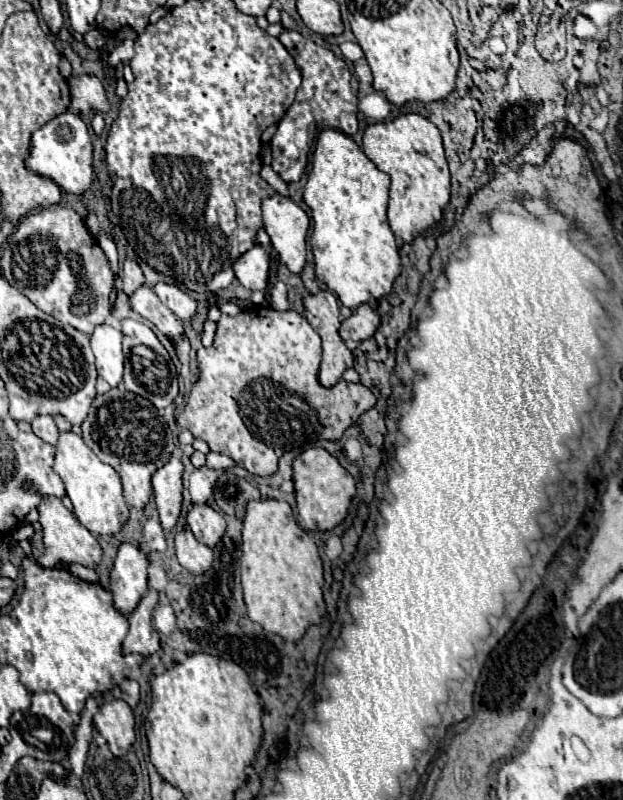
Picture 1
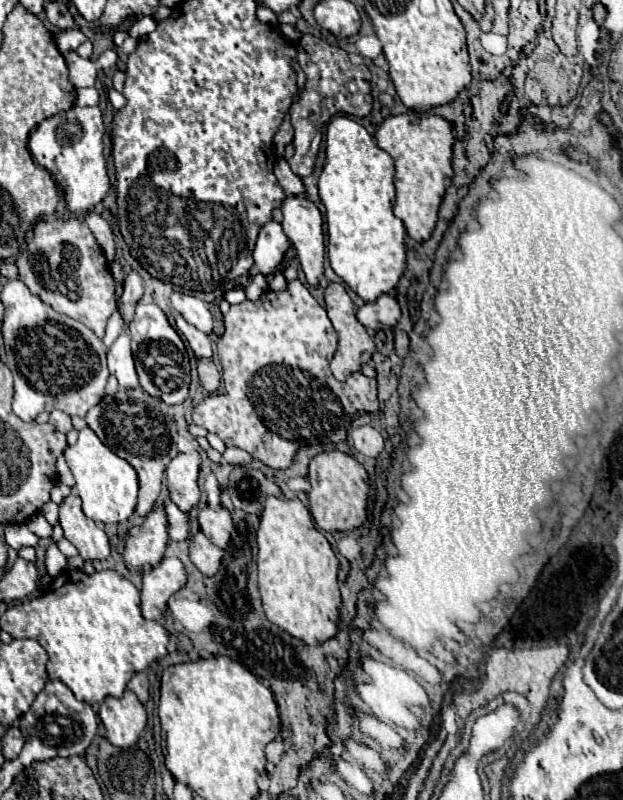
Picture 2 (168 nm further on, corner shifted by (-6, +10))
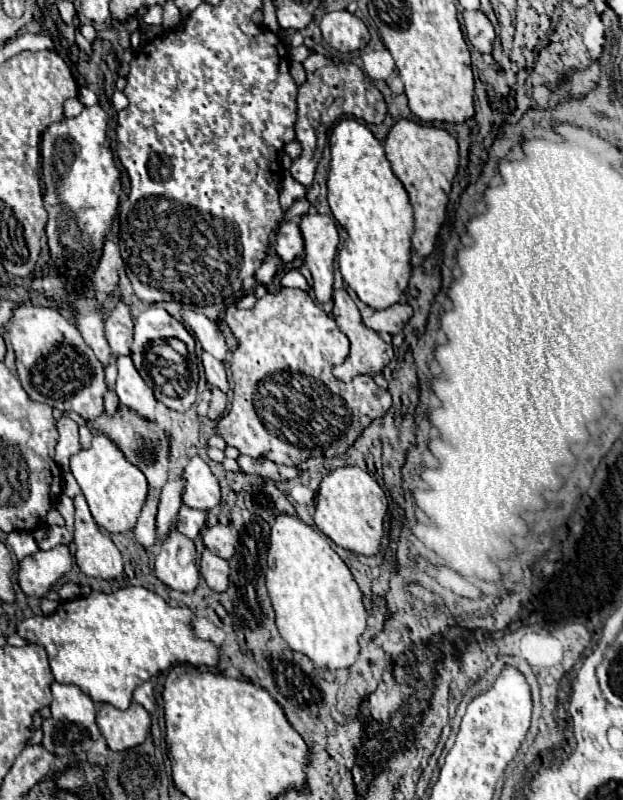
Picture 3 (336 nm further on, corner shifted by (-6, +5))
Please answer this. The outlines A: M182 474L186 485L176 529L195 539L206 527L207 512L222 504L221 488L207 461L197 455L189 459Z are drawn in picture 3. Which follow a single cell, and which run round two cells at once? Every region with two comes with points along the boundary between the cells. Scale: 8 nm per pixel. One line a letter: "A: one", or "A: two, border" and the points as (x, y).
A: two, border (182, 505), (195, 508), (207, 511)

